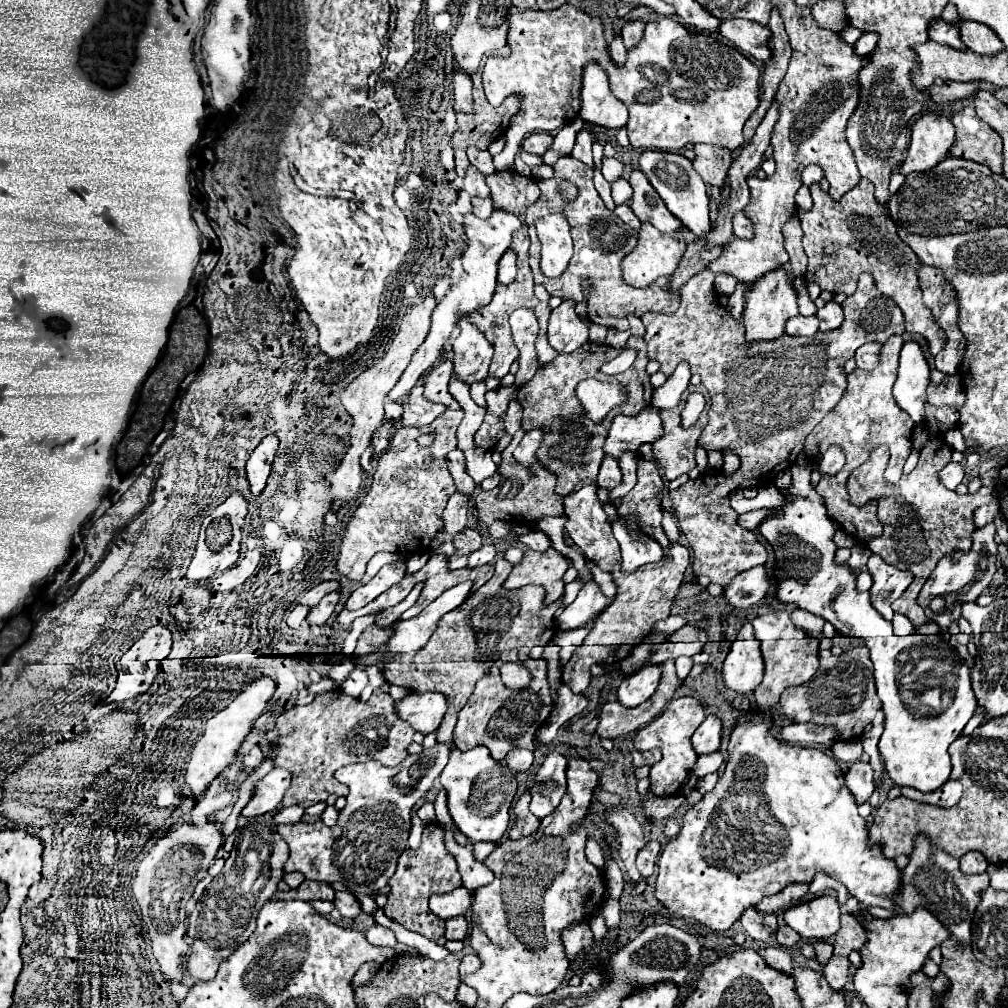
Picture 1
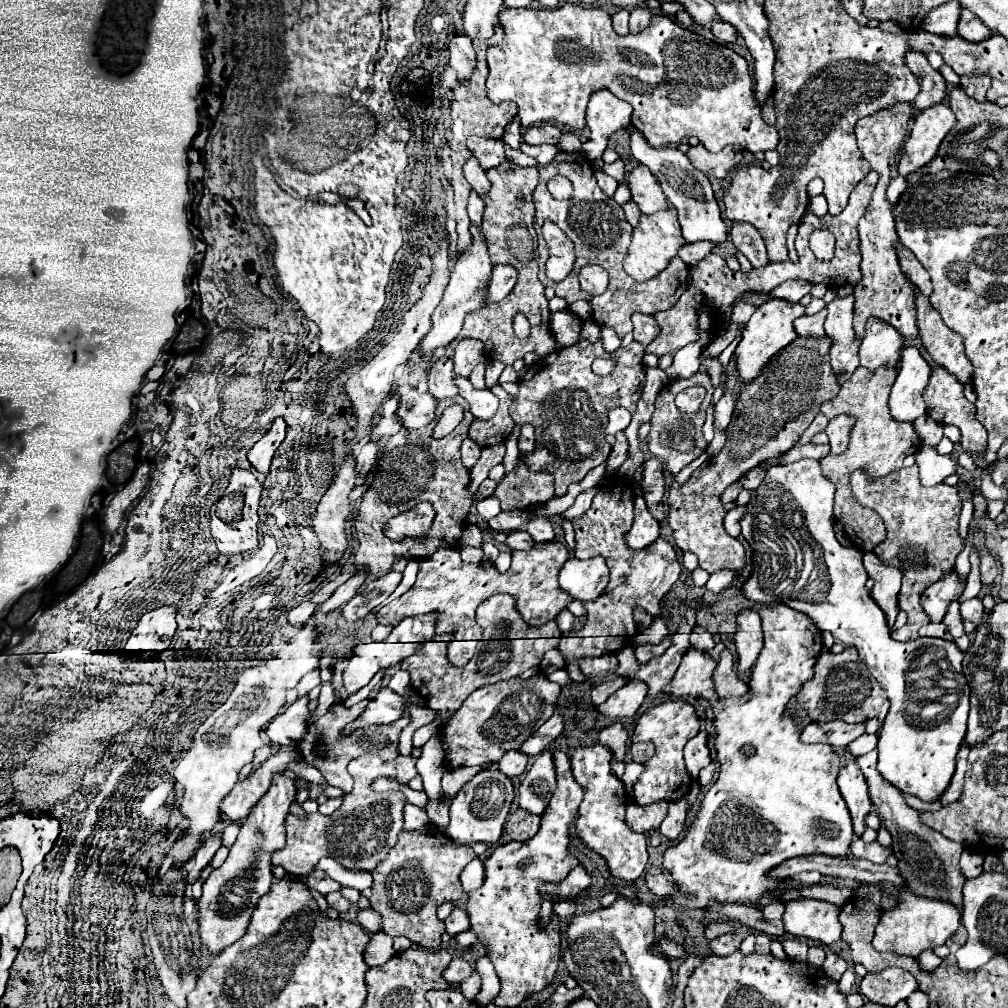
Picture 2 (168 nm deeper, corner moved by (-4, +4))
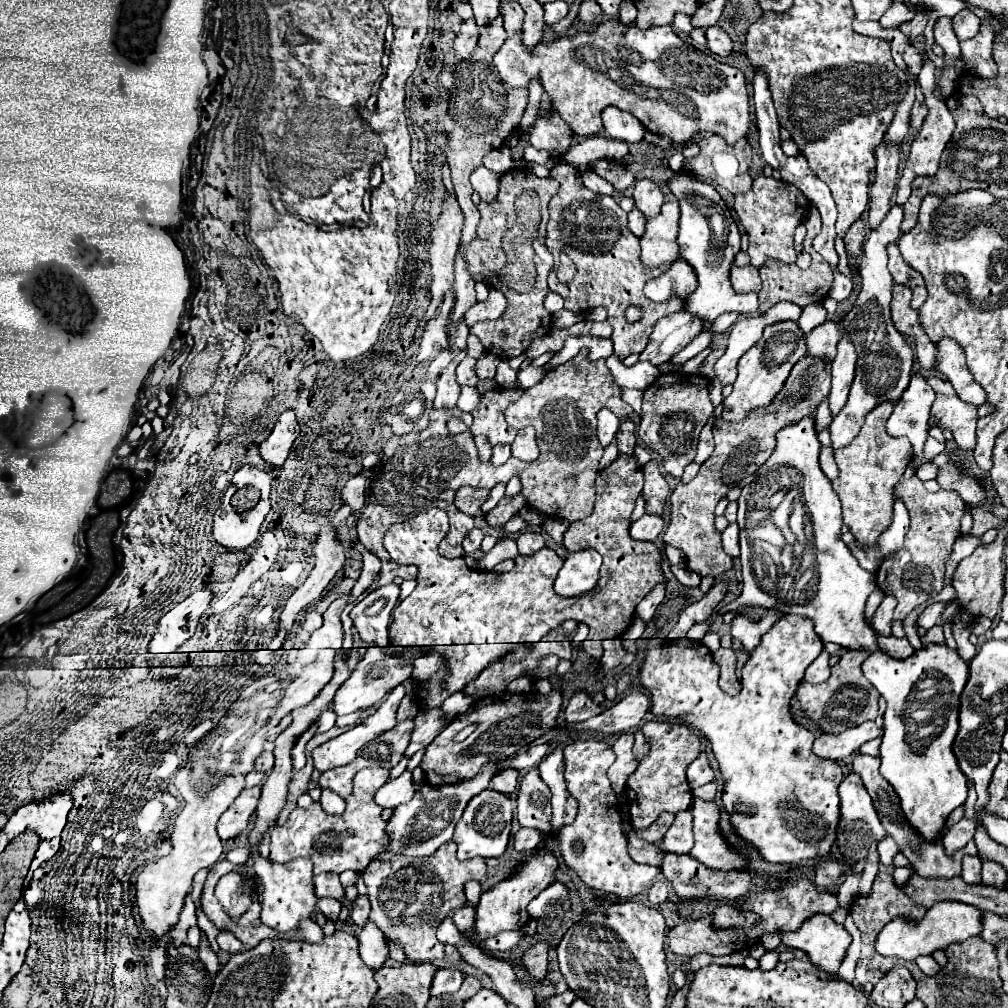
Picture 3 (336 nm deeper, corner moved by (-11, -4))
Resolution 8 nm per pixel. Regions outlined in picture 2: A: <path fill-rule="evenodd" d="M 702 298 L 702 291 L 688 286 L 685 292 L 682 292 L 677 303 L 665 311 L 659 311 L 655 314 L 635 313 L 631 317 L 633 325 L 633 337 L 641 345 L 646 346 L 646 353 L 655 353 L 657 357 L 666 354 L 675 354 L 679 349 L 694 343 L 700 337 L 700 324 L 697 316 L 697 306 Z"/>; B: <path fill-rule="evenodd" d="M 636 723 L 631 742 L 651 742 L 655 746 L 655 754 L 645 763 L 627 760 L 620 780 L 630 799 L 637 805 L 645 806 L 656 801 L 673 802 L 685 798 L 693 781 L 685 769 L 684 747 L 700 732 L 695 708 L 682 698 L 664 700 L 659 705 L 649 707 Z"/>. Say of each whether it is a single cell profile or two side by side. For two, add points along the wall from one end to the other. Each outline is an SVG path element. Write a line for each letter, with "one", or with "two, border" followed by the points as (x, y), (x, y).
A: two, border (654, 314), (659, 331), (646, 346)
B: two, border (642, 763), (643, 768), (632, 785), (630, 794)

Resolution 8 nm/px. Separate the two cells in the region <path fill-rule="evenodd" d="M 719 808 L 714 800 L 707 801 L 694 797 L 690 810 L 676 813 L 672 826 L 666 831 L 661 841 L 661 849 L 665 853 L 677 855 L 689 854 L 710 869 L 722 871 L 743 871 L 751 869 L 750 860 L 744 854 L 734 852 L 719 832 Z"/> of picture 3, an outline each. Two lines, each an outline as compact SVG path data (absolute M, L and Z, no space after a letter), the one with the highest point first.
M694 797L690 813L693 816L694 846L690 856L710 869L743 871L751 869L750 860L744 854L734 852L719 832L719 808L714 800Z
M689 810L675 814L672 826L664 834L660 846L665 853L690 854L694 846L694 838L693 816Z

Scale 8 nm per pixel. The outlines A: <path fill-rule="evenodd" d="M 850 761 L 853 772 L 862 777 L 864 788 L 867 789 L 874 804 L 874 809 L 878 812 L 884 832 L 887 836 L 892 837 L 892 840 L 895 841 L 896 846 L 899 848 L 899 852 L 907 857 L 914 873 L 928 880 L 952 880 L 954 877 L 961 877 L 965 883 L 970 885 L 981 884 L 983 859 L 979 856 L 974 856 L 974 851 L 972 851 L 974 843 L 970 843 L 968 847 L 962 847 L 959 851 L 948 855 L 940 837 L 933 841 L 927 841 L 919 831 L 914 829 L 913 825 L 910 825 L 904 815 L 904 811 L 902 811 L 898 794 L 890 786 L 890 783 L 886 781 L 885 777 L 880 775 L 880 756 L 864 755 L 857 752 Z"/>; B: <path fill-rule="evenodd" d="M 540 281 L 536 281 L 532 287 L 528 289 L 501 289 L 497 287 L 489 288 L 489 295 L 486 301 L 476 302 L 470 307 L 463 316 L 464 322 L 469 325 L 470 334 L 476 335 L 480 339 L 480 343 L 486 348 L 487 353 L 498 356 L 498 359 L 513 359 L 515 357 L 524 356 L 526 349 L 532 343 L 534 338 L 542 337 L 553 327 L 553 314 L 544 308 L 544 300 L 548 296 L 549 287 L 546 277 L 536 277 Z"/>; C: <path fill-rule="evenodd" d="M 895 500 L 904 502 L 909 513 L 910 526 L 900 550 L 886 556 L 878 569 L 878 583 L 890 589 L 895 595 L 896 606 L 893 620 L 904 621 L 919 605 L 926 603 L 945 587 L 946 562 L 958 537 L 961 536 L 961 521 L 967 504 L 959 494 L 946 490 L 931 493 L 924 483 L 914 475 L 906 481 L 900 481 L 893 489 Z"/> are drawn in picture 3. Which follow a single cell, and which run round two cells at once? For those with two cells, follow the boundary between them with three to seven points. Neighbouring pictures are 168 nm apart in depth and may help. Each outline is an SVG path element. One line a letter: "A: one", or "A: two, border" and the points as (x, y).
A: two, border (973, 856), (965, 855), (961, 859), (961, 876)
B: two, border (501, 289), (506, 297), (506, 306), (499, 317), (480, 320), (469, 326)
C: one

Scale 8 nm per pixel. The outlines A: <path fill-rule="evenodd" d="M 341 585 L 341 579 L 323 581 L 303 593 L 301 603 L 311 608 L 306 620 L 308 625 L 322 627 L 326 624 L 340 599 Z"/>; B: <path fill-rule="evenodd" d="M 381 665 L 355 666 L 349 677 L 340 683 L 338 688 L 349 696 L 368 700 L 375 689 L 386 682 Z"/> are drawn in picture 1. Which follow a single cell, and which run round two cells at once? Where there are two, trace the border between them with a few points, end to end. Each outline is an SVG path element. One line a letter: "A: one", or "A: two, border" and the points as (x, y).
A: two, border (340, 590), (337, 589), (329, 592), (311, 608)
B: two, border (366, 667), (365, 672), (368, 682), (358, 695), (359, 697)

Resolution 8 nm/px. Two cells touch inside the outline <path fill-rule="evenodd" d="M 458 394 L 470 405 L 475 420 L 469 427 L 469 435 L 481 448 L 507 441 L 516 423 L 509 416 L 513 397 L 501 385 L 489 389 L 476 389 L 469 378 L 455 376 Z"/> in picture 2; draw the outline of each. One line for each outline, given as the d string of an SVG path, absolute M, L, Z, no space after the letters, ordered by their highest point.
M455 376L458 394L470 405L471 413L476 420L491 419L499 408L499 398L489 389L476 389L469 378Z
M501 385L491 387L491 393L499 398L499 408L491 419L474 420L469 427L469 435L481 448L501 444L507 441L516 423L509 416L509 405L513 397Z

